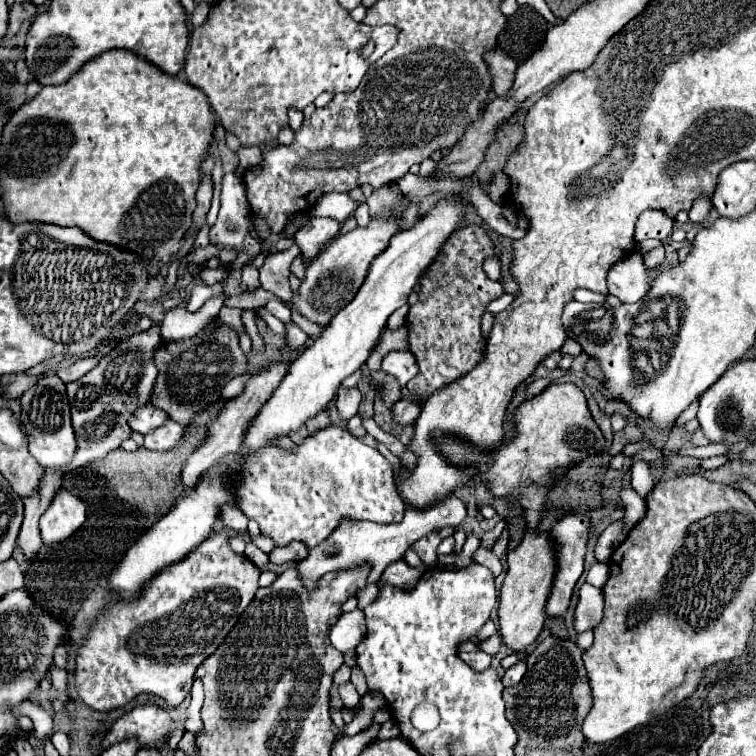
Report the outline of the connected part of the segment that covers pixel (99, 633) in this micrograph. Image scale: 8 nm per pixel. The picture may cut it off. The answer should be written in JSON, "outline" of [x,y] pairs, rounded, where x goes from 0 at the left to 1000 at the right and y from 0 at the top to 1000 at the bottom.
{"outline":[[[280,705],[251,739],[243,739],[225,755],[214,755],[209,769],[193,776],[193,787],[188,787],[183,798],[151,800],[130,813],[116,845],[103,858],[101,906],[106,925],[130,940],[161,935],[183,917],[201,917],[222,927],[222,933],[238,933],[251,917],[262,880],[272,866],[280,866],[315,821],[315,813],[320,813],[336,792],[344,776],[344,758],[347,755],[325,734],[315,734],[304,726],[299,705]]]}

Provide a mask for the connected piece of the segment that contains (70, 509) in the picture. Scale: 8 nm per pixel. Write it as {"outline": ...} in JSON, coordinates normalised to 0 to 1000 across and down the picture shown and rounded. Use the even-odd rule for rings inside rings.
{"outline":[[[87,647],[71,655],[63,676],[53,687],[53,708],[61,721],[71,721],[95,710],[114,687],[111,665]]]}

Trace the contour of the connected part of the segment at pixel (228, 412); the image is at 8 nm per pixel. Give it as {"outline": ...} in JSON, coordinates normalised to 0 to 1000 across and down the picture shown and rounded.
{"outline":[[[360,483],[349,493],[344,493],[341,499],[336,499],[315,525],[310,525],[307,530],[299,533],[299,538],[291,546],[288,557],[286,560],[278,560],[278,570],[275,570],[272,586],[262,597],[257,597],[257,602],[251,602],[251,607],[246,610],[246,618],[241,620],[241,636],[243,636],[246,644],[257,644],[262,639],[262,634],[280,615],[286,615],[296,602],[315,597],[315,591],[320,586],[320,575],[323,575],[331,554],[344,544],[344,536],[360,522],[362,512],[368,512],[368,507],[373,504],[373,496],[378,496],[378,483]]]}

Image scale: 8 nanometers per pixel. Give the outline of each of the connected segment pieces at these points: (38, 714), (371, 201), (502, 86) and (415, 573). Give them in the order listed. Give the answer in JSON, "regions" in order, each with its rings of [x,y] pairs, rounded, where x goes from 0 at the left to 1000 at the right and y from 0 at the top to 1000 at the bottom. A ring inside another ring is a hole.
{"regions":[[[[34,927],[29,930],[29,935],[24,935],[24,946],[37,946],[42,948],[42,956],[45,956],[45,972],[50,980],[58,980],[66,967],[69,967],[69,948],[50,933],[45,933],[42,927]]],[[[513,242],[508,247],[503,247],[500,253],[495,253],[489,261],[487,261],[487,274],[489,274],[489,284],[495,287],[505,279],[521,278],[521,282],[530,282],[537,276],[537,263],[532,258],[532,253],[526,250],[524,242]]],[[[661,65],[646,70],[643,81],[648,83],[648,97],[651,97],[651,104],[653,104],[653,123],[664,126],[664,128],[672,126],[675,118],[677,118],[677,110],[680,110],[685,83],[680,78],[675,78]]],[[[526,742],[526,745],[519,745],[516,750],[511,750],[500,774],[519,774],[524,779],[542,782],[550,776],[556,763],[558,763],[558,758],[553,753],[545,753],[537,742]]]]}

